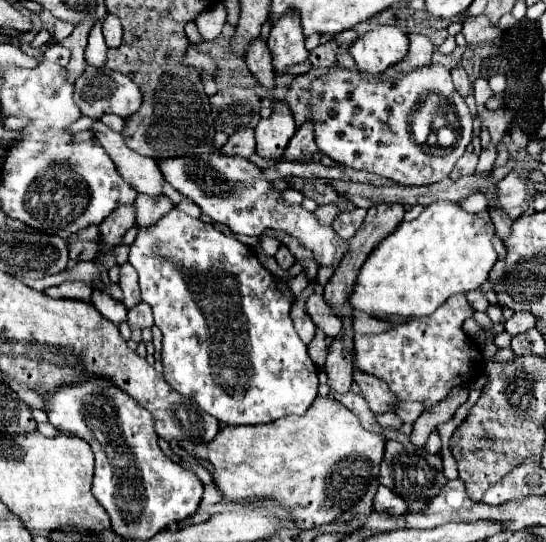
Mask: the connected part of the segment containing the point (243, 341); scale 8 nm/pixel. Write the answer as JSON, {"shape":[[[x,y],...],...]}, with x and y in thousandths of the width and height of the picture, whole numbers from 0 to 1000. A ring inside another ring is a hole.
{"shape":[[[319,382],[308,397],[300,397],[286,415],[271,423],[253,423],[253,437],[238,456],[238,485],[253,500],[256,511],[256,537],[260,555],[278,566],[282,577],[282,600],[300,618],[300,640],[297,640],[297,673],[300,673],[300,699],[311,707],[315,718],[322,718],[330,729],[355,736],[377,762],[396,769],[399,777],[414,784],[476,784],[476,780],[498,780],[502,773],[524,769],[524,766],[557,766],[568,744],[579,736],[582,725],[582,677],[564,659],[564,640],[553,633],[546,614],[538,611],[535,589],[531,589],[531,566],[535,555],[527,544],[513,541],[509,522],[502,507],[476,489],[462,459],[454,463],[451,452],[443,452],[436,441],[418,437],[403,430],[396,419],[355,404]]]}

